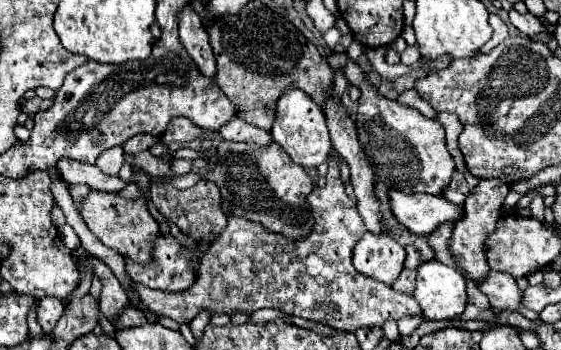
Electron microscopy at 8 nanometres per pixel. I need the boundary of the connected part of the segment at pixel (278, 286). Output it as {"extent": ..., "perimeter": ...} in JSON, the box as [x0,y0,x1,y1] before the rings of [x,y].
{"extent":[134,151,422,331],"perimeter":[[[332,151],[326,185],[314,187],[308,195],[315,220],[310,235],[302,239],[286,239],[258,223],[230,217],[228,227],[214,239],[206,255],[200,259],[198,277],[190,289],[168,293],[134,285],[142,303],[150,311],[166,315],[178,323],[190,323],[200,309],[232,315],[236,311],[254,313],[256,309],[272,307],[296,317],[320,321],[338,331],[380,327],[388,319],[400,321],[408,315],[422,315],[422,309],[412,295],[398,293],[390,285],[364,277],[354,269],[352,249],[366,233],[366,225],[340,181],[340,159],[338,151]]]}

